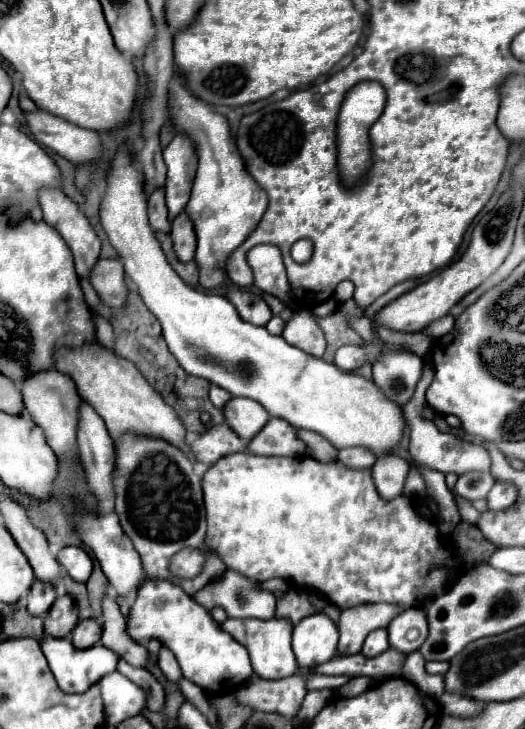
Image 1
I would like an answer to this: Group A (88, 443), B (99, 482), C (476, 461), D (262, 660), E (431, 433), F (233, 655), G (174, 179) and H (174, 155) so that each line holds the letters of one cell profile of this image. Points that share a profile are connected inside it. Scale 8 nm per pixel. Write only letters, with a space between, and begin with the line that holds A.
A B
C E
D
F
G H

